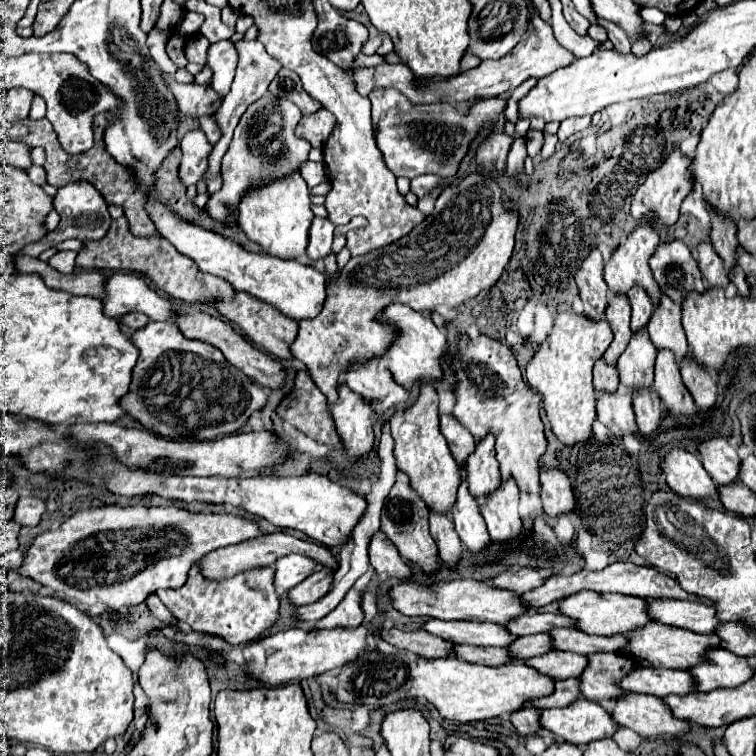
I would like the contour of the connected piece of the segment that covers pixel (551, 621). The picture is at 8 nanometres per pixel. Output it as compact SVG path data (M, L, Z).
M524 612L518 618L512 618L506 628L514 636L524 636L524 634L538 634L538 632L548 632L552 628L560 626L572 626L566 616L562 614L542 614L542 612Z

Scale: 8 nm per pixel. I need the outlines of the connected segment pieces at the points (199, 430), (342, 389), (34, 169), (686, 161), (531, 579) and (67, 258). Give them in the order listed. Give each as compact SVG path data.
M150 322L144 330L132 334L132 342L140 350L140 358L132 372L132 388L120 400L120 406L144 428L162 438L212 440L222 434L234 434L236 428L248 422L254 410L266 406L266 394L262 394L260 386L252 384L244 372L232 366L218 348L200 340L188 340L174 322Z
M344 380L338 386L338 400L332 406L332 416L348 454L360 458L374 448L370 404L350 390Z
M30 166L30 168L26 170L26 174L28 174L28 178L30 178L34 184L38 184L38 186L44 186L44 184L46 184L46 172L44 172L42 166Z
M674 148L672 154L668 154L668 158L664 160L664 164L654 172L650 172L644 184L632 196L632 216L636 220L652 216L656 222L666 226L676 224L680 216L680 204L692 190L692 174L688 174L688 166L692 166L692 158L684 156L680 148Z
M520 568L520 570L504 570L492 578L492 586L500 590L510 590L516 594L522 594L526 590L532 590L546 582L548 570L540 568Z
M56 252L48 260L48 264L62 274L72 274L74 272L74 260L76 260L76 252Z

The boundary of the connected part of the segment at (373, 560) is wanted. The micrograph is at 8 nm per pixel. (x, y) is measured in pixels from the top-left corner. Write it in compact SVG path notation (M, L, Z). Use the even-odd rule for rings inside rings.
M376 532L370 542L370 564L378 574L388 574L396 578L410 576L410 568L400 558L396 546L388 542L388 536L384 532Z

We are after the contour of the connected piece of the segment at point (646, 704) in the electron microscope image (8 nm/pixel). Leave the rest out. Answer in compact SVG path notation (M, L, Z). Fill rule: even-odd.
M624 692L620 698L610 702L610 714L614 722L622 728L630 728L644 738L658 734L678 734L690 724L672 718L672 712L662 702L662 698Z

